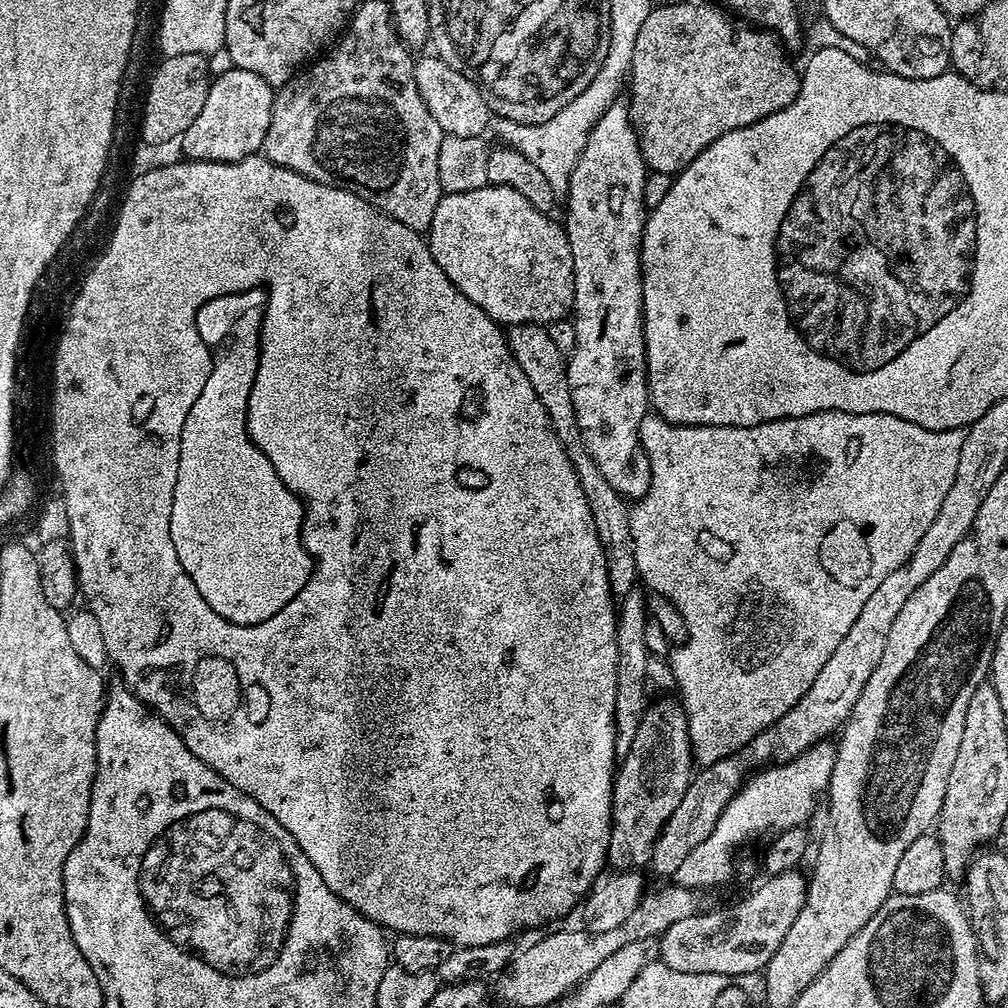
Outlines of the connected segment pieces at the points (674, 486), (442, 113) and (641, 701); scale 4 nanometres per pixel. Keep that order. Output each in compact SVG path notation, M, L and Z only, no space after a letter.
M838 412L838 418L838 424L820 428L820 440L816 440L818 448L814 454L808 452L812 442L804 440L800 450L800 442L792 444L784 440L784 420L755 424L749 428L733 428L723 422L680 422L677 428L672 428L668 421L671 419L660 414L649 414L640 424L640 448L648 456L652 481L648 493L639 497L630 508L630 534L633 535L636 570L639 579L645 582L643 585L647 589L652 588L650 590L655 595L670 598L686 622L688 642L671 649L670 663L675 687L680 690L678 699L688 715L688 736L692 740L692 754L697 765L707 766L739 752L759 732L777 724L800 701L802 694L814 686L818 670L822 670L830 654L838 650L838 642L842 642L850 626L854 626L854 618L858 618L866 598L874 594L874 589L886 579L886 574L894 574L894 570L898 570L898 566L910 558L922 534L926 534L930 522L934 522L934 514L938 514L942 498L946 498L946 493L950 491L954 474L958 474L958 458L964 441L961 429L931 432L914 422L881 412Z
M429 54L415 61L414 78L418 82L418 94L426 102L426 110L434 114L434 122L449 136L484 136L490 128L488 103L482 98L478 86L470 82L458 70L451 68L445 60L435 54Z
M635 588L621 599L616 619L616 645L618 646L618 666L615 670L615 752L623 758L634 742L638 726L648 705L648 691L645 686L646 660L649 656L644 639L646 624L650 617L647 595Z

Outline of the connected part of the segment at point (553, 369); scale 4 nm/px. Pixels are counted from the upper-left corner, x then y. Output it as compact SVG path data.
M513 324L507 329L506 335L508 349L512 351L518 366L522 366L522 374L526 374L530 386L534 386L534 394L538 394L538 402L542 402L554 434L566 450L566 458L572 456L570 460L580 460L586 451L586 442L582 442L582 430L578 430L574 398L570 398L566 353L558 350L555 342L550 342L550 334L543 324Z

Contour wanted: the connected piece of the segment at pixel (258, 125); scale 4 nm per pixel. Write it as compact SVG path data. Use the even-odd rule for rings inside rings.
M225 67L224 73L213 79L206 94L206 103L198 118L190 122L178 141L183 155L197 162L234 162L257 155L263 149L266 130L270 130L273 85L266 83L250 70Z

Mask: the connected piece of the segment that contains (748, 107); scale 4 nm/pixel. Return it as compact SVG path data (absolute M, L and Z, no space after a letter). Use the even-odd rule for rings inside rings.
M660 4L653 7L646 22L642 22L642 30L638 30L630 69L632 100L629 99L627 105L640 140L640 152L653 173L680 172L694 162L706 146L722 138L722 134L750 126L790 106L800 89L801 73L787 60L789 57L775 36L737 22L725 9L712 4Z

